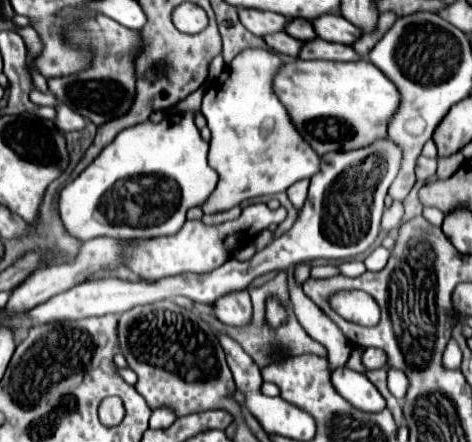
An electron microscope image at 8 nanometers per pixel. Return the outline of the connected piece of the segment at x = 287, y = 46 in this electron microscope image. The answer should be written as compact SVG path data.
M287 32L271 34L271 36L265 36L263 40L265 40L267 46L273 48L275 52L279 52L279 54L289 54L289 56L299 56L299 52L301 52L301 48L303 48L303 42L301 42L301 40L295 40L295 38L289 36Z

